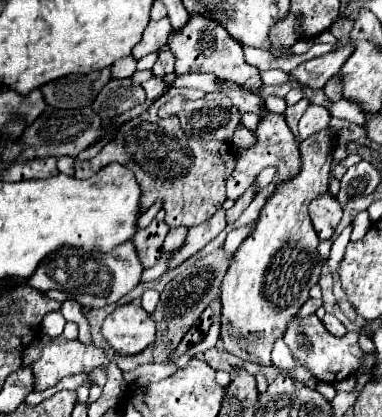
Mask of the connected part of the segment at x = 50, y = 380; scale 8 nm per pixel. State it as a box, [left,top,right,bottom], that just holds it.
[24,333,108,391]

